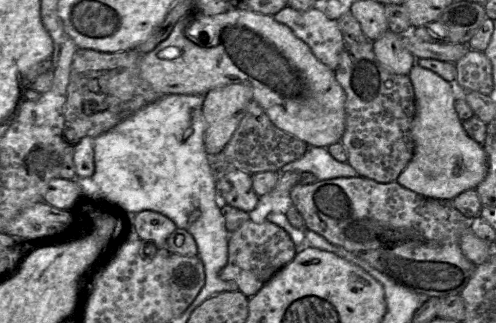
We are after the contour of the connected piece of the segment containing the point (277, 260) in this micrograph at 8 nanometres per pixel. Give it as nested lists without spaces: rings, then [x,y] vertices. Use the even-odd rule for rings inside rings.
[[[249,219],[229,234],[228,262],[220,278],[236,283],[238,291],[251,298],[295,255],[295,244],[284,229],[268,221],[257,223]]]

